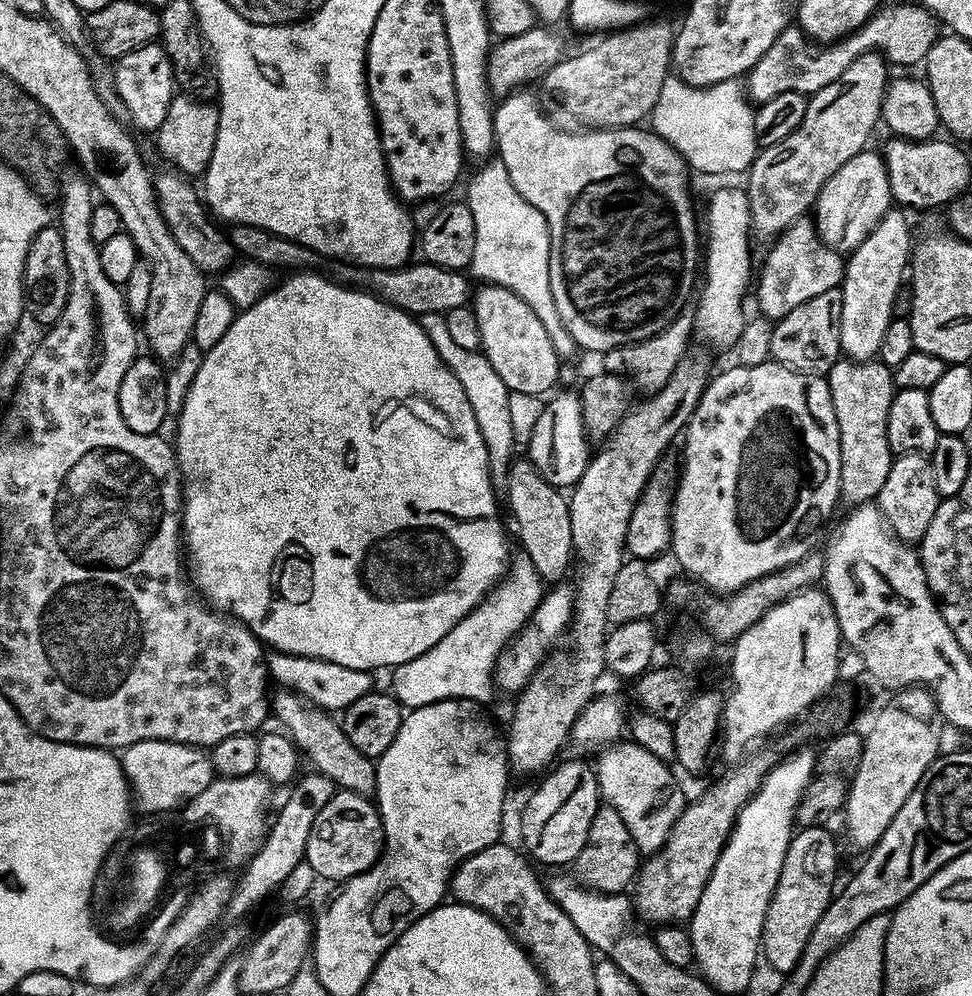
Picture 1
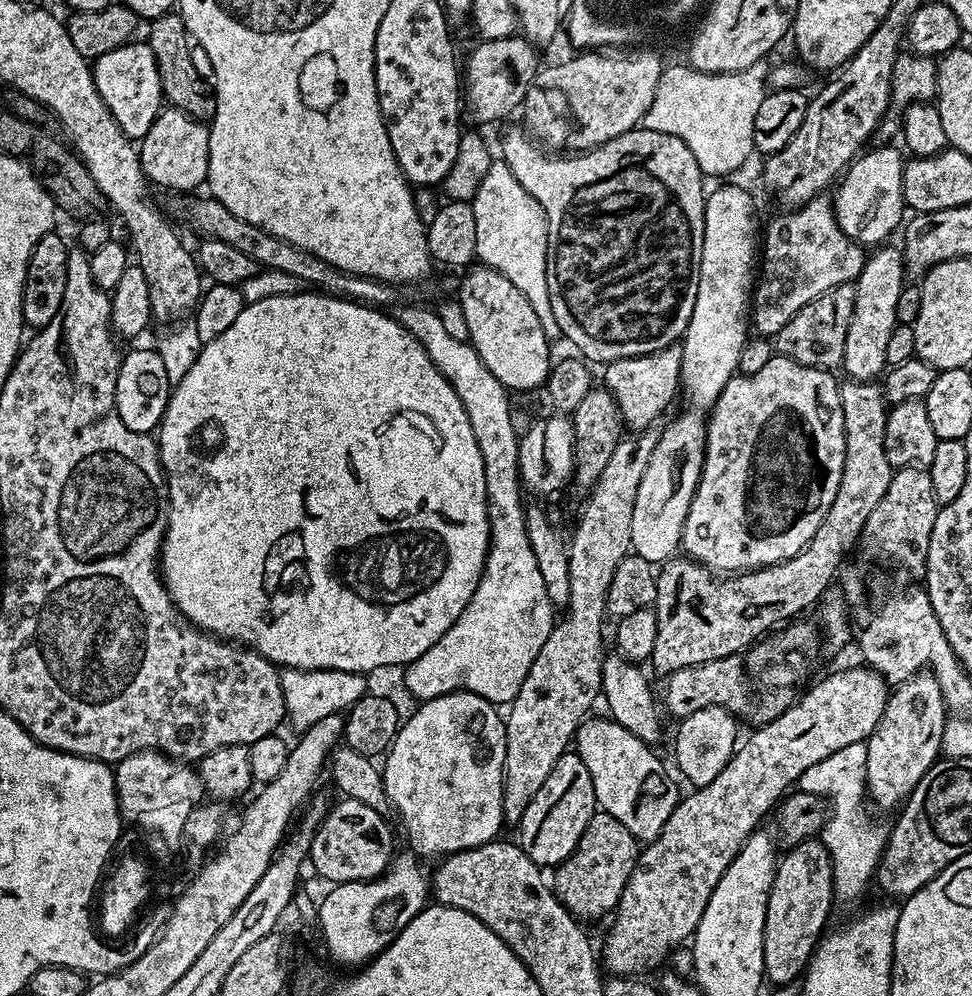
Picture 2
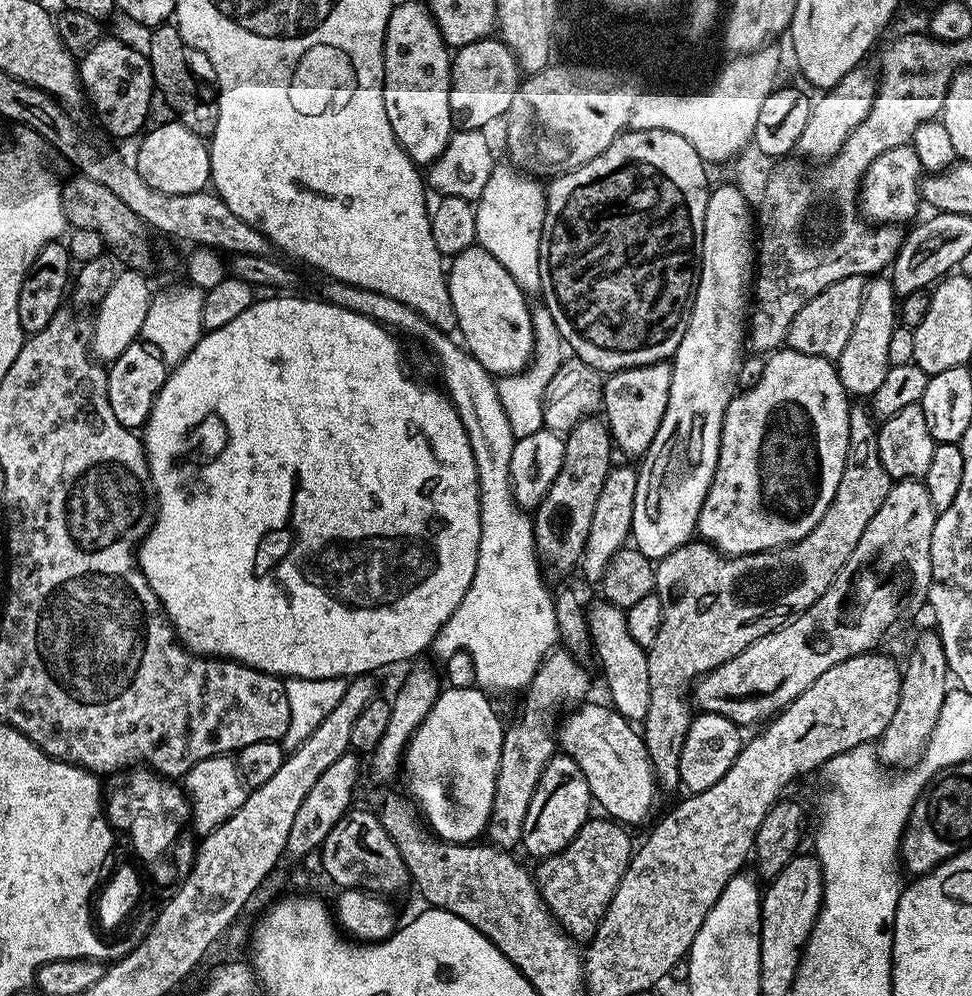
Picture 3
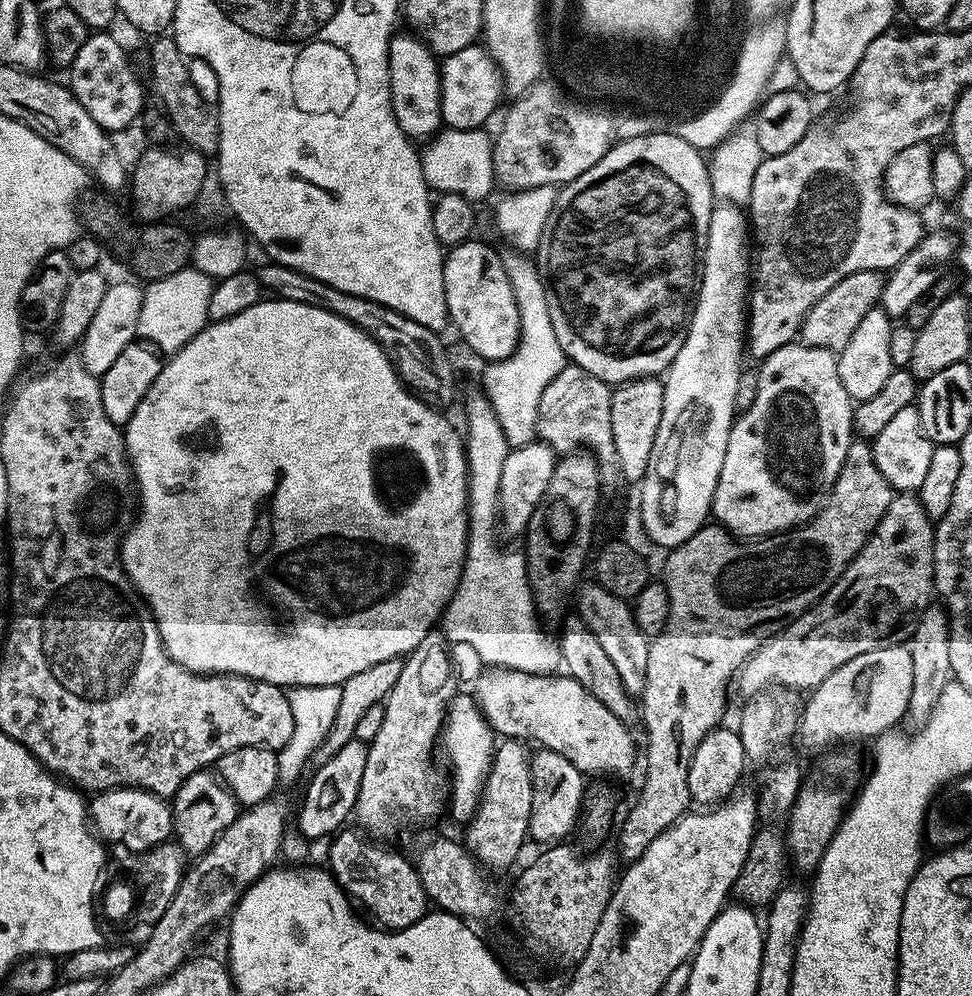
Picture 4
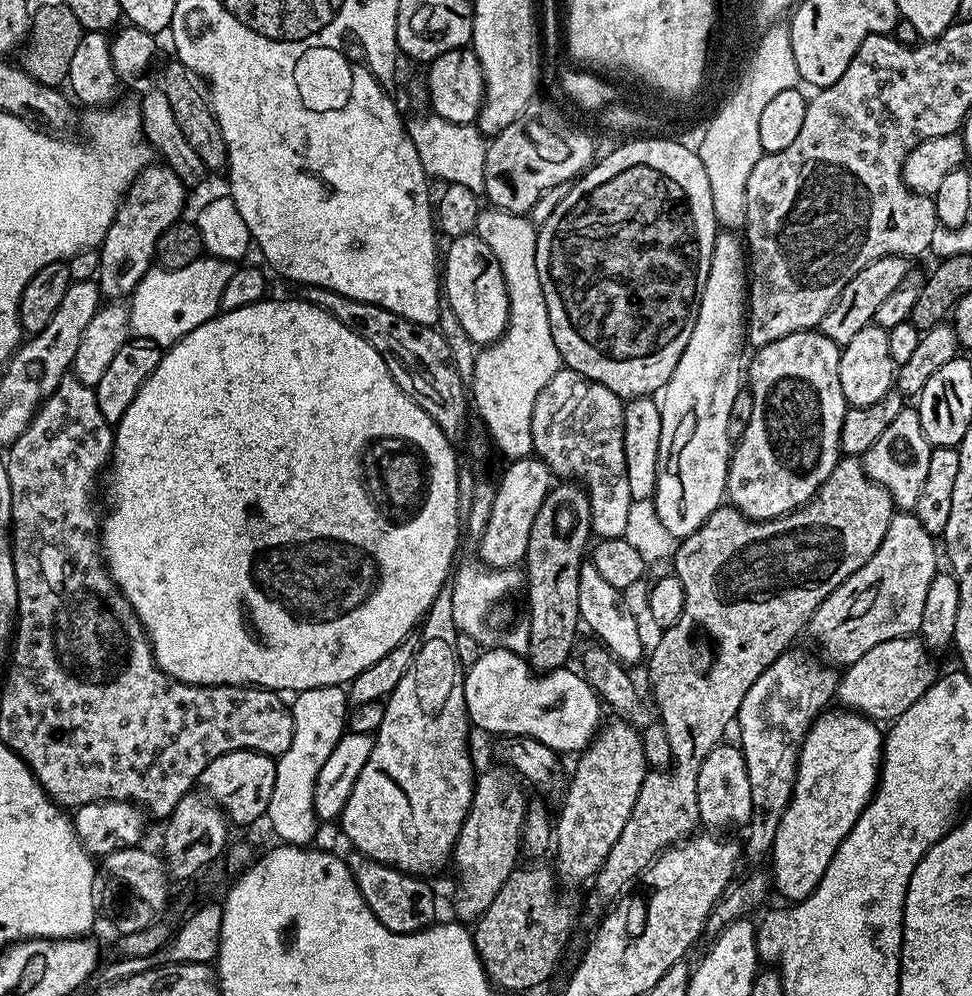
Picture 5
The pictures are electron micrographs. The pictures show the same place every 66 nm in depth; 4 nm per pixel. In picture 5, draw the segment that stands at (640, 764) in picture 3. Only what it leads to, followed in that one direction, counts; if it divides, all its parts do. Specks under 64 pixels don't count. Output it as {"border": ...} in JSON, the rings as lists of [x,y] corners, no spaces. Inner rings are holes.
{"border":[[[507,646],[484,651],[468,666],[464,675],[463,700],[466,702],[468,719],[484,732],[492,736],[528,736],[550,746],[558,754],[584,751],[596,735],[602,719],[602,701],[579,671],[571,672],[571,667],[556,668],[552,672],[537,674],[532,665],[519,652],[510,651]]]}

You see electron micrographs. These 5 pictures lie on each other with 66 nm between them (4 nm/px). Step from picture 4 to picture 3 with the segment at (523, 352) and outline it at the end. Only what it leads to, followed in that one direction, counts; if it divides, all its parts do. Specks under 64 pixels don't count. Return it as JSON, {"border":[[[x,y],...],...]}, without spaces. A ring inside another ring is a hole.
{"border":[[[543,306],[532,308],[532,325],[534,326],[534,350],[527,368],[515,376],[501,376],[496,380],[498,398],[502,398],[502,410],[506,410],[506,419],[510,422],[510,430],[519,438],[526,434],[534,434],[544,427],[544,395],[546,386],[550,386],[550,378],[558,374],[560,365],[566,359],[566,345],[558,334],[558,326],[554,326],[554,318],[550,318],[550,310]]]}

